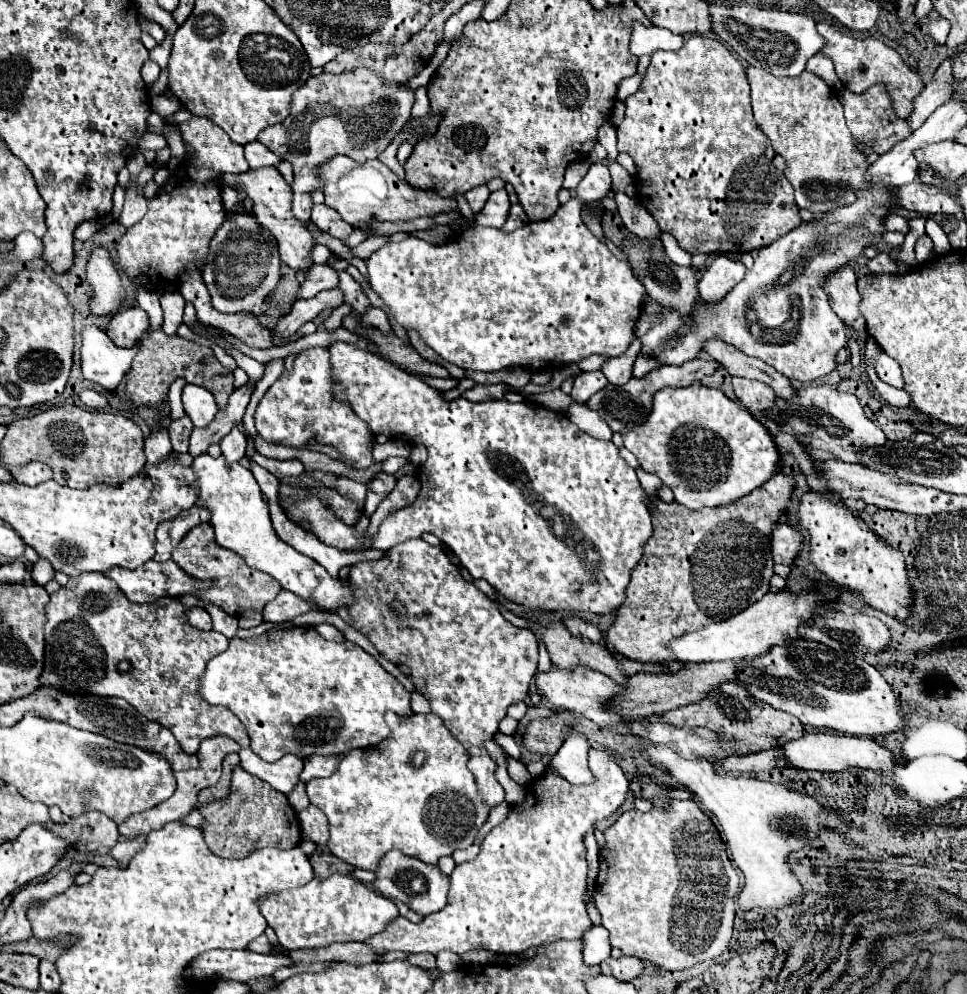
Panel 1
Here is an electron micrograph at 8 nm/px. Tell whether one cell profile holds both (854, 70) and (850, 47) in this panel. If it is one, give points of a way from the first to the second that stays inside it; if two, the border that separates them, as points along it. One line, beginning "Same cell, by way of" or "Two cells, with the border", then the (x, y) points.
Same cell, by way of (843, 56), (840, 48)

